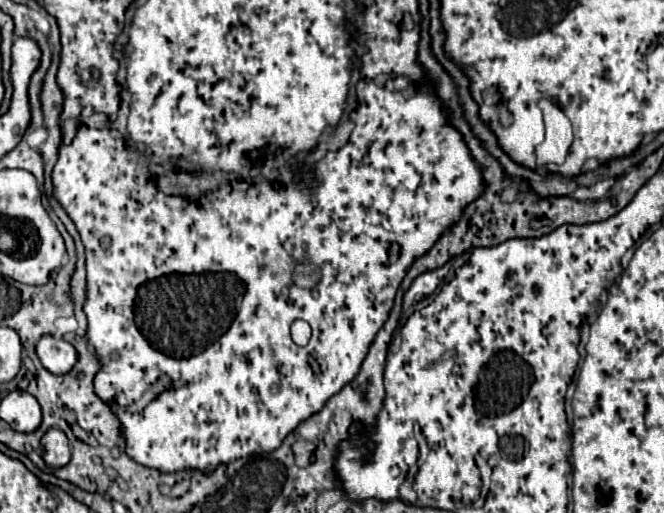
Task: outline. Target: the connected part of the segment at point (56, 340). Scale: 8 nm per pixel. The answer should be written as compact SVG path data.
M54 335L40 337L40 341L36 343L36 355L42 365L54 375L64 375L66 371L70 371L78 357L76 349L68 341Z

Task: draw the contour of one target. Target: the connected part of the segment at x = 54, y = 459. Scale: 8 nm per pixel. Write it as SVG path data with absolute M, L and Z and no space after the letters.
M48 429L42 437L42 449L44 449L44 461L50 467L62 467L70 461L70 445L68 437L60 429Z

